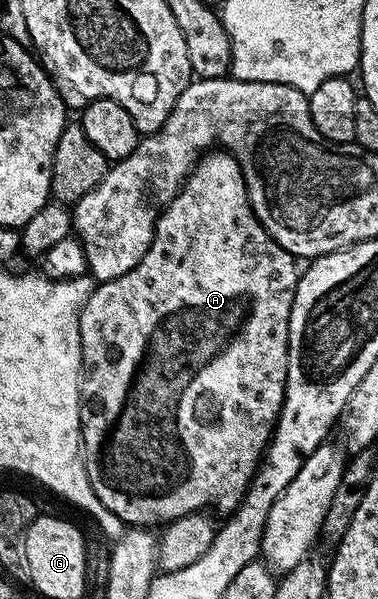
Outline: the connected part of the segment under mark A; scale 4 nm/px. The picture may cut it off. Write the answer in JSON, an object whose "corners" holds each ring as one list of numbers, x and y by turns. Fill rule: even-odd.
{"corners":[[210,149,194,163,193,170,185,178,185,182,182,183,177,196,170,201,169,206,157,218,157,224,153,230,153,240,147,249,147,253,143,253,143,261,139,261,139,265,135,265,135,269,123,273,123,277,106,279,94,286,92,293,89,294,87,301,83,305,81,316,79,317,79,341,81,342,81,366,83,368,81,377,81,450,83,452,85,468,87,469,87,477,91,481,91,489,95,493,95,497,99,497,99,501,103,501,106,509,111,513,115,513,115,517,119,517,122,524,128,525,133,529,153,529,156,528,156,523,168,525,173,520,184,515,196,515,209,509,205,507,214,507,217,511,225,511,224,513,232,513,237,510,241,499,245,496,245,491,249,488,250,481,257,474,258,466,265,454,265,448,269,446,269,441,273,438,273,428,277,421,277,414,281,412,281,406,285,400,287,361,289,360,289,318,291,317,291,305,297,292,297,281,299,278,299,266,297,267,297,263,298,260,287,249,280,247,267,233,267,229,263,229,263,225,255,217,253,206,247,193,245,178,236,157,224,149]]}

